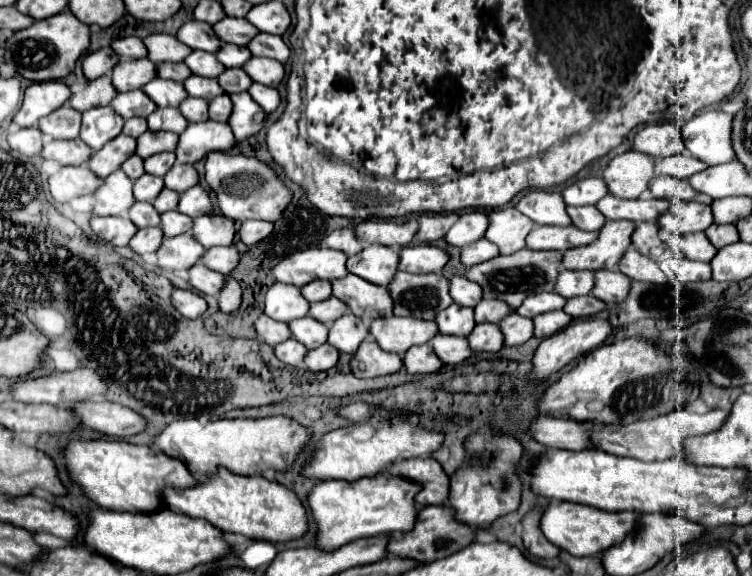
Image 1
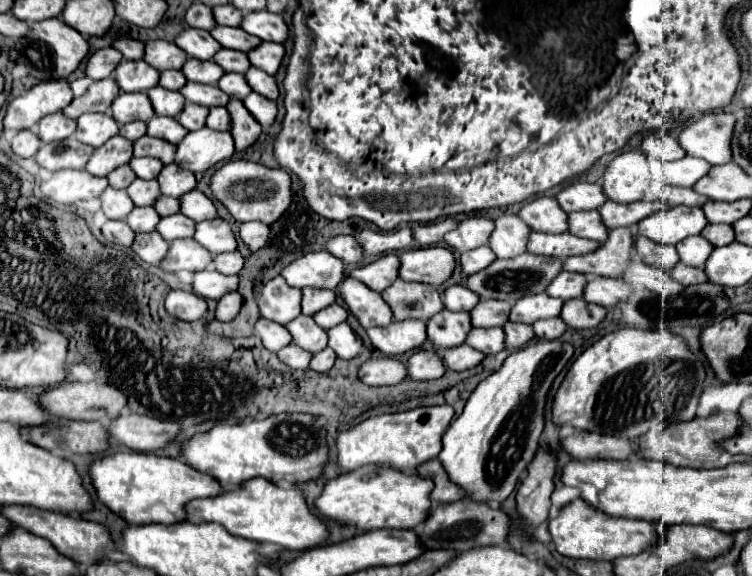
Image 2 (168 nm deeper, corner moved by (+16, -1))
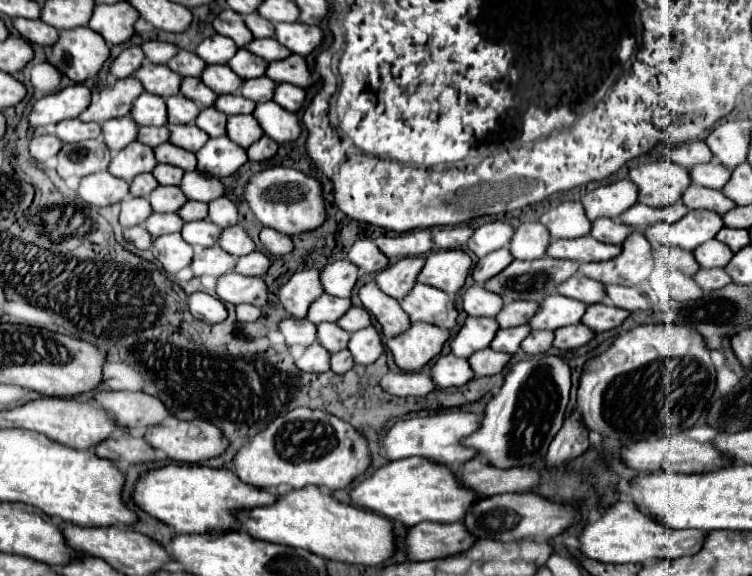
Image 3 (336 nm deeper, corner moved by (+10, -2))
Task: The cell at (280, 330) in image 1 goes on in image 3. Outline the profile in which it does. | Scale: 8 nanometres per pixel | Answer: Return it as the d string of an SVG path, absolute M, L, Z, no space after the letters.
M290 317L290 319L284 319L280 323L280 331L284 333L286 337L286 345L302 345L302 347L308 347L312 343L318 341L316 337L316 325L310 323L308 319L296 319L296 317Z

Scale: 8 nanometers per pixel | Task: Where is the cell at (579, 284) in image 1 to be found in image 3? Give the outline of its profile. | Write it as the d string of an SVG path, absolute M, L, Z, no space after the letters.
M576 273L566 283L562 283L558 287L558 293L572 297L572 299L578 299L578 301L584 301L588 305L594 305L594 303L604 301L606 287L600 281L594 281L590 277L584 277L582 273Z

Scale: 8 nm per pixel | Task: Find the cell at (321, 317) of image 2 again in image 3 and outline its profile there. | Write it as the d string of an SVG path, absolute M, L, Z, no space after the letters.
M352 307L342 319L336 321L342 329L354 333L354 331L360 331L364 327L370 327L372 321L370 321L370 313L364 309L364 307Z

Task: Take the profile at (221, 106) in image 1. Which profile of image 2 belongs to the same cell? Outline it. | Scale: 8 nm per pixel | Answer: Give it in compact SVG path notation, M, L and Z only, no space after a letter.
M214 106L214 108L210 108L208 118L206 118L206 126L212 128L212 130L228 130L228 126L230 126L228 110L222 108L222 106Z

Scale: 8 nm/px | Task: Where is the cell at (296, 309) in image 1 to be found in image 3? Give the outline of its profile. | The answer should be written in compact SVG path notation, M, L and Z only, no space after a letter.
M306 269L294 273L292 279L280 289L278 297L288 313L300 319L306 317L312 301L316 301L324 293L324 287L318 277L320 277L320 269Z

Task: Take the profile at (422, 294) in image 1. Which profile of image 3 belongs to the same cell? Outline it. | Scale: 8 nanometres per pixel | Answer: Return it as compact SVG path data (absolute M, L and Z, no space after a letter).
M418 283L402 301L402 309L410 315L410 321L424 321L432 323L444 329L454 329L456 327L456 301L444 293L442 289L436 289L432 285L422 285Z

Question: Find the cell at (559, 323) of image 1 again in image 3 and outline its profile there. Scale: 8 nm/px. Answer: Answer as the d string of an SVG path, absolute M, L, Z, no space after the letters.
M582 323L578 325L570 325L570 327L562 327L558 331L554 331L556 339L554 339L554 347L558 349L578 349L582 345L588 345L594 339L594 331Z

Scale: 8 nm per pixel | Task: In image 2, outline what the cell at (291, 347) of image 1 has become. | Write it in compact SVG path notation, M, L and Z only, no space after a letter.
M288 344L282 350L278 350L278 358L280 358L280 362L288 364L290 368L306 370L308 368L308 358L312 358L312 354L308 354L306 350L300 350L296 344Z

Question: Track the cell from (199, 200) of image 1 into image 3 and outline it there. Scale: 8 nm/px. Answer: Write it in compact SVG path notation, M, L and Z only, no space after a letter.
M222 197L222 199L216 199L212 203L208 203L208 221L220 225L222 229L226 227L232 227L238 223L238 207L228 199L228 197Z

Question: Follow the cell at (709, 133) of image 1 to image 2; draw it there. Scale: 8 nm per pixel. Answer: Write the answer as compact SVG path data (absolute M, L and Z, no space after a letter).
M708 112L696 122L688 124L678 134L678 144L688 156L704 158L706 162L724 164L732 160L728 150L728 138L732 136L732 126L736 122L734 114Z

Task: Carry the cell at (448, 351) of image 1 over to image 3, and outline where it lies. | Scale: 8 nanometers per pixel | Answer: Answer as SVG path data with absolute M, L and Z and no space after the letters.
M488 347L488 349L476 351L476 353L470 357L470 367L472 367L472 371L476 373L476 377L486 377L486 375L490 377L490 375L500 373L510 359L512 359L512 355L508 355L508 353L498 353L498 351L492 351L492 349Z

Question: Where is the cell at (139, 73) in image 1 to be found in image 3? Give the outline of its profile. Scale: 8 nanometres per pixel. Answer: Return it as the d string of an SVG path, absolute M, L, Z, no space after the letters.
M146 61L134 73L134 77L142 81L142 85L148 93L154 93L154 95L160 95L160 97L172 97L172 95L180 93L182 77L166 65L154 65L154 63Z

